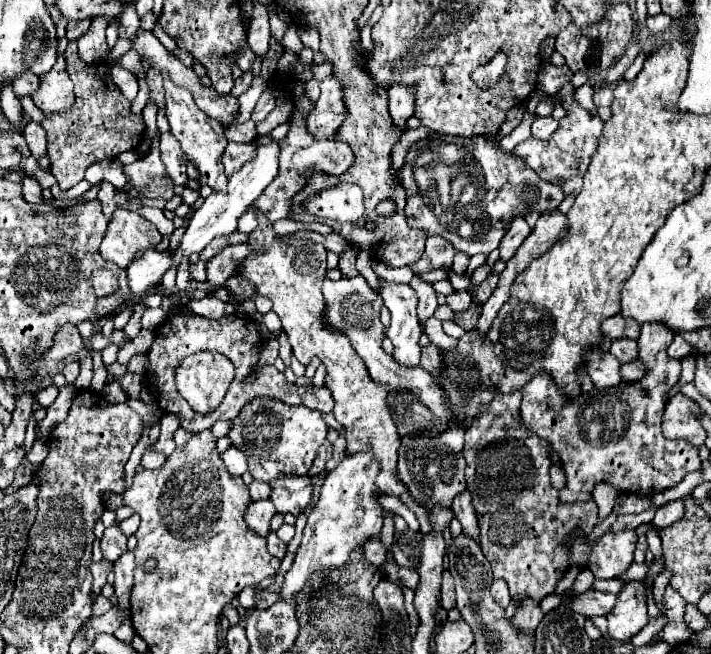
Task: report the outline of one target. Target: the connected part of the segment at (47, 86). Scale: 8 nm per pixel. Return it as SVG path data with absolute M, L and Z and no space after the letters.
M64 54L58 56L50 72L40 76L40 90L32 96L32 100L44 114L64 114L74 108L72 80L66 70Z

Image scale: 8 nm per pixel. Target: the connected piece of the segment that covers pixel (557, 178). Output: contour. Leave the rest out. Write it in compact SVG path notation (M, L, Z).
M568 100L564 104L564 110L566 110L566 116L560 120L550 140L542 142L536 138L528 138L526 142L520 142L514 148L514 154L520 154L528 164L528 168L532 168L542 180L550 178L548 182L560 186L562 192L568 196L568 194L578 194L582 188L582 176L598 148L598 138L604 122L600 120L600 116L592 116L586 108L582 108L574 100Z

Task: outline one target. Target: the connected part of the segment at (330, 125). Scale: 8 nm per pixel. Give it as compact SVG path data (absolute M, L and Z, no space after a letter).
M328 76L320 88L322 94L312 108L312 116L308 116L308 132L324 140L332 136L344 122L346 108L342 102L342 84L334 76Z

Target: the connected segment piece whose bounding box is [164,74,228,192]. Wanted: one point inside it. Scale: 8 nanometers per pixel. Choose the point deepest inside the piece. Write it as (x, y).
(202, 140)

